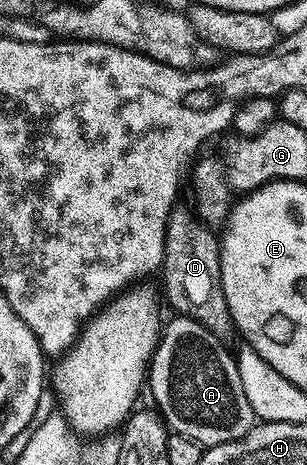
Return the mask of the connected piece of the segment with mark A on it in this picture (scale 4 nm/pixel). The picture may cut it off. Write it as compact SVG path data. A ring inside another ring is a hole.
M179 314L172 318L169 324L167 321L163 325L156 353L146 373L147 387L152 387L152 400L157 404L153 405L175 435L190 438L205 449L242 438L258 421L250 401L246 399L246 390L242 390L242 378L238 374L235 355L198 321Z

